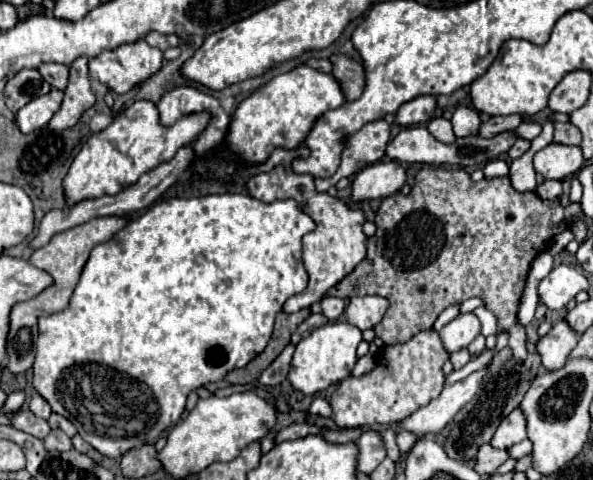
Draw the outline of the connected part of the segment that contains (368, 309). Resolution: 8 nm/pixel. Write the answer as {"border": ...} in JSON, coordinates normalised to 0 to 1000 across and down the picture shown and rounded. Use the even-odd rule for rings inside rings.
{"border":[[[594,619],[583,640],[583,665],[590,677],[604,681],[607,690],[627,685],[648,660],[654,644],[654,627],[648,619]]]}

